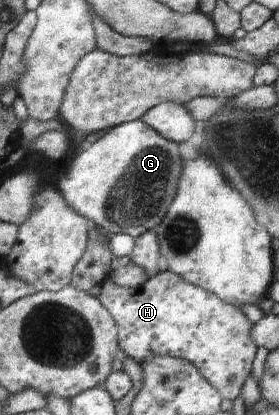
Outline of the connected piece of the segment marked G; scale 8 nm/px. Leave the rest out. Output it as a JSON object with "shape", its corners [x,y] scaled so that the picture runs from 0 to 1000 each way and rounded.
{"shape":[[[509,287],[444,296],[423,308],[398,308],[341,347],[312,349],[301,364],[283,366],[237,400],[233,422],[211,436],[211,458],[240,494],[301,528],[319,528],[323,540],[355,554],[398,566],[459,564],[491,578],[577,540],[634,467],[659,393],[642,352],[634,342],[584,333]]]}

